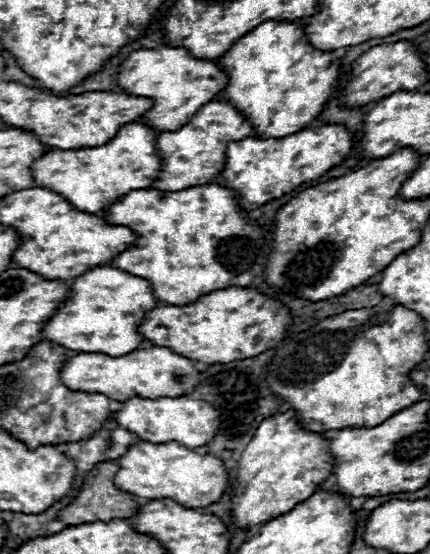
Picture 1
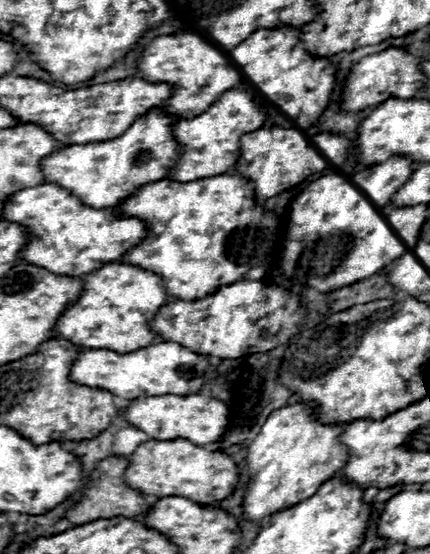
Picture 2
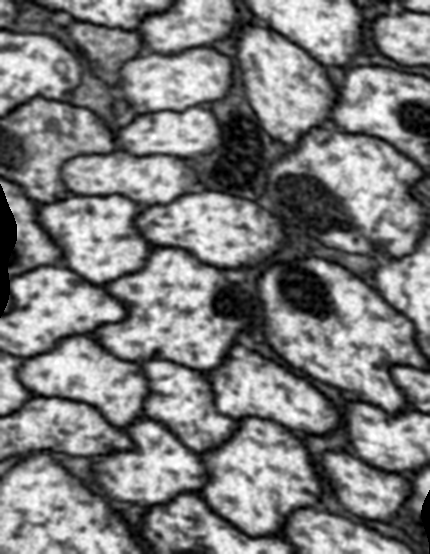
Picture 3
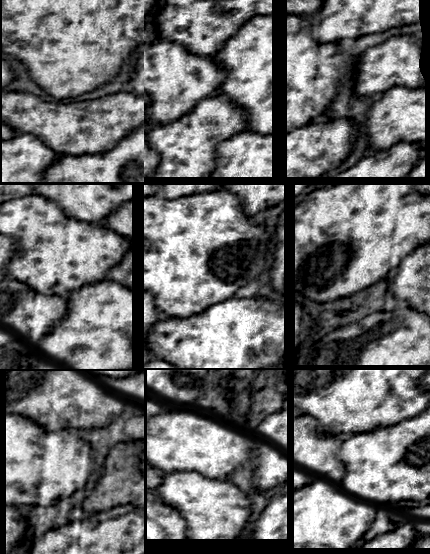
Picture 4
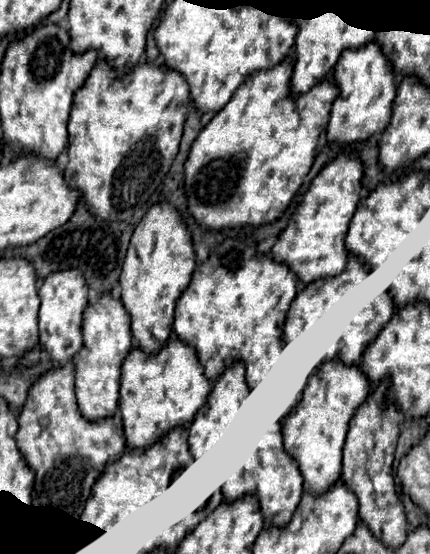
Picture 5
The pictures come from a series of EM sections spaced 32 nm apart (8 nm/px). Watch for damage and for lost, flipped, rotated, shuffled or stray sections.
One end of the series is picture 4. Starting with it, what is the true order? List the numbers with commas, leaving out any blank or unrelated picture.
4, 2, 1, 3, 5

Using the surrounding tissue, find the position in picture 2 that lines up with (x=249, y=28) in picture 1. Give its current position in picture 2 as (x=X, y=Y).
(x=237, y=39)

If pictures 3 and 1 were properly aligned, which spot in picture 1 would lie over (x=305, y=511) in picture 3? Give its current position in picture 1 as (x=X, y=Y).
(x=319, y=49)

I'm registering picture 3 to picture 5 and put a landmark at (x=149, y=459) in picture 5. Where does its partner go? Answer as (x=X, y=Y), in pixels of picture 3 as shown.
(x=21, y=227)

